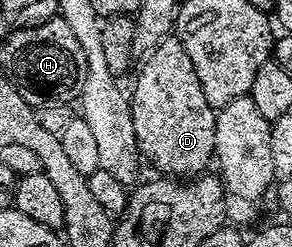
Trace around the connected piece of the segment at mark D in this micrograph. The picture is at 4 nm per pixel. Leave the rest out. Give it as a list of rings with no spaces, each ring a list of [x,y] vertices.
[[[174,35],[168,37],[163,43],[159,43],[159,47],[155,47],[155,51],[151,56],[144,58],[141,69],[141,74],[137,77],[137,86],[131,89],[131,102],[133,107],[135,135],[137,136],[137,146],[140,152],[150,157],[159,168],[162,169],[162,174],[172,175],[177,179],[189,179],[194,175],[201,175],[206,172],[205,169],[215,157],[215,127],[217,126],[217,115],[215,110],[207,103],[207,95],[203,95],[203,87],[199,83],[199,75],[195,75],[195,63],[191,63],[191,55],[187,55],[187,47],[183,47],[180,36]]]

